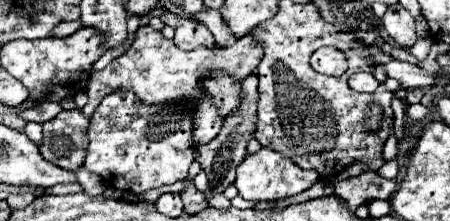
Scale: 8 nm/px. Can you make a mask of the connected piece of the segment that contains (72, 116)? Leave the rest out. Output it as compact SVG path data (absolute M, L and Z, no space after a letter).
M80 109L62 111L56 119L44 123L44 141L40 153L50 163L76 171L82 167L88 147L88 119Z

